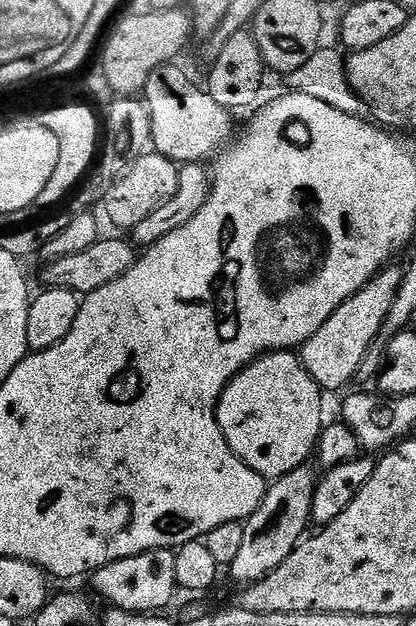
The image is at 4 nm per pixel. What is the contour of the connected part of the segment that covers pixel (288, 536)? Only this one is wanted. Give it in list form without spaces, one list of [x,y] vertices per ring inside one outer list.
[[[310,464],[302,465],[289,471],[289,475],[274,478],[268,484],[265,499],[261,499],[261,507],[247,518],[241,551],[229,566],[232,579],[240,581],[240,586],[246,587],[270,575],[285,563],[285,559],[289,559],[289,555],[293,555],[299,542],[304,540],[307,525],[312,524],[311,508],[317,480],[317,473],[311,468]]]

